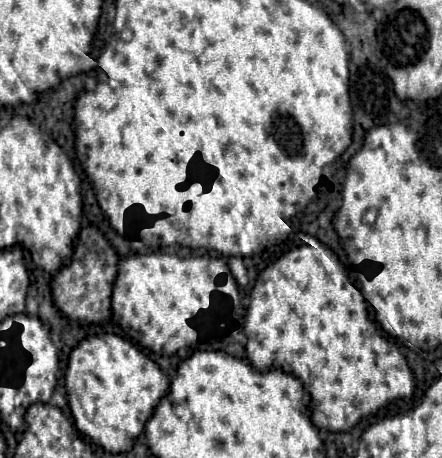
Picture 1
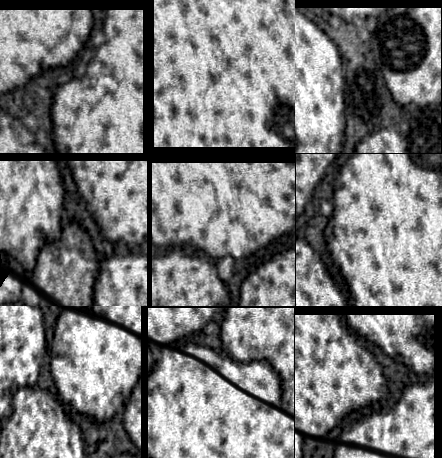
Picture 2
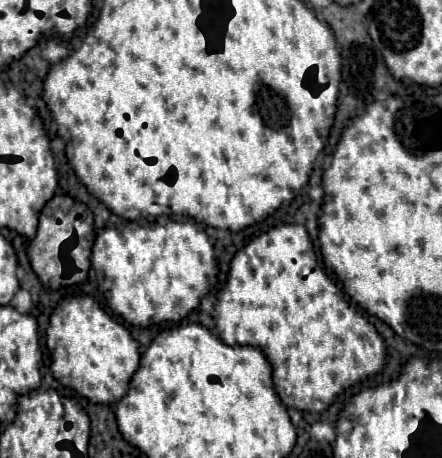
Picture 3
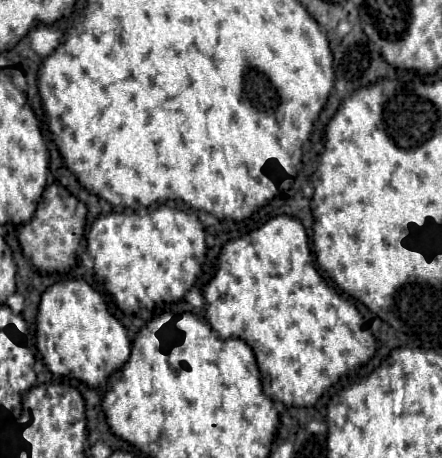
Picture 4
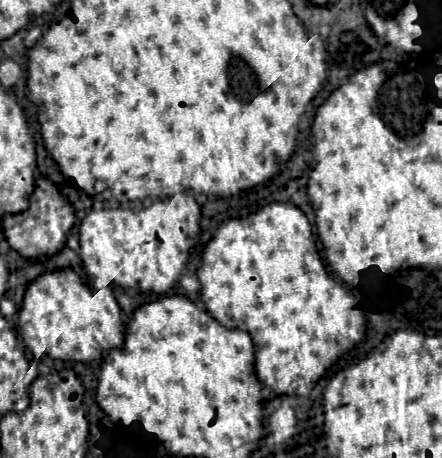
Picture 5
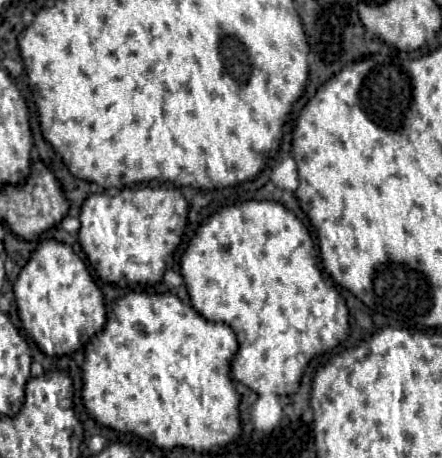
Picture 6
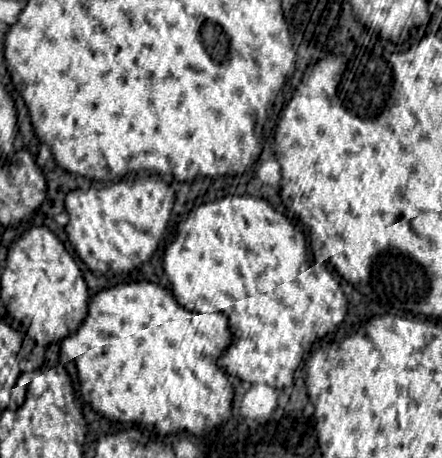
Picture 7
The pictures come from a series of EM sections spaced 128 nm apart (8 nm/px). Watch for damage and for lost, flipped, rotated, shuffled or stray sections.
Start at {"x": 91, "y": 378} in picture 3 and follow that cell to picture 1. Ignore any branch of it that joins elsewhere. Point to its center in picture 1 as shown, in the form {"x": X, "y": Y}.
{"x": 112, "y": 388}

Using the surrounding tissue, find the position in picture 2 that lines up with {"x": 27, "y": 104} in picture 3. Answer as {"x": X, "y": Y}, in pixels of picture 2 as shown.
{"x": 20, "y": 118}

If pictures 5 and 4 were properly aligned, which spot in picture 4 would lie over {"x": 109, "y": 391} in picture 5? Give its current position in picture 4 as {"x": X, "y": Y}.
{"x": 104, "y": 397}

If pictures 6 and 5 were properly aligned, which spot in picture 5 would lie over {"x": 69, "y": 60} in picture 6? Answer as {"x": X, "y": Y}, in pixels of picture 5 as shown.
{"x": 64, "y": 66}

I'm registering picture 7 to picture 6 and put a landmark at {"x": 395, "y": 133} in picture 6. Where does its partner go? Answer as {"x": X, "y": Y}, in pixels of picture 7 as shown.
{"x": 388, "y": 136}

